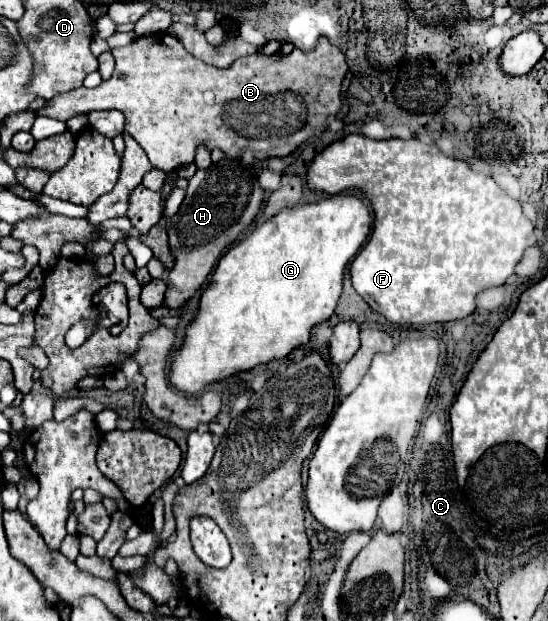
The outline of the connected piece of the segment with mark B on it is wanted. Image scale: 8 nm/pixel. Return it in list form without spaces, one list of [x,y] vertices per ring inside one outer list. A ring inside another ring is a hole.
[[[171,34],[137,38],[123,48],[111,50],[111,54],[115,54],[115,70],[109,80],[91,90],[77,88],[75,92],[53,96],[35,114],[67,122],[71,116],[87,114],[91,110],[121,110],[125,114],[125,132],[145,148],[151,164],[163,172],[173,172],[181,164],[191,164],[199,146],[209,150],[219,148],[231,158],[245,150],[253,152],[259,160],[287,156],[311,138],[315,130],[325,130],[327,116],[341,110],[341,80],[347,72],[347,62],[341,50],[329,44],[327,38],[319,38],[317,48],[309,54],[301,50],[293,50],[283,58],[277,58],[275,54],[251,54],[235,60],[229,68],[215,68],[197,60]]]

